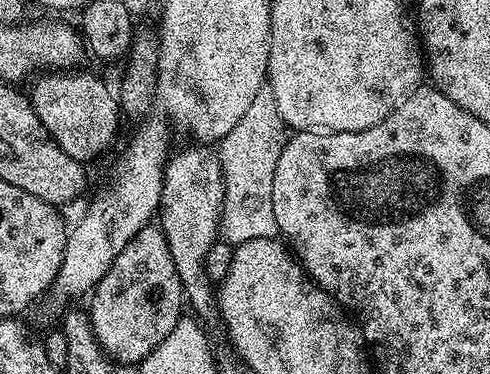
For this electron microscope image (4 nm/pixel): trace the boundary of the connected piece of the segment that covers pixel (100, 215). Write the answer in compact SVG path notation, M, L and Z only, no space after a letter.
M152 114L146 120L147 124L131 139L131 144L119 159L119 164L111 171L111 187L107 187L87 207L87 212L76 221L67 232L67 244L61 261L61 269L56 277L53 287L63 295L83 295L94 291L95 287L105 277L109 265L129 245L129 241L142 227L148 226L156 218L161 201L163 188L163 166L167 164L169 150L167 151L167 123L161 116Z

